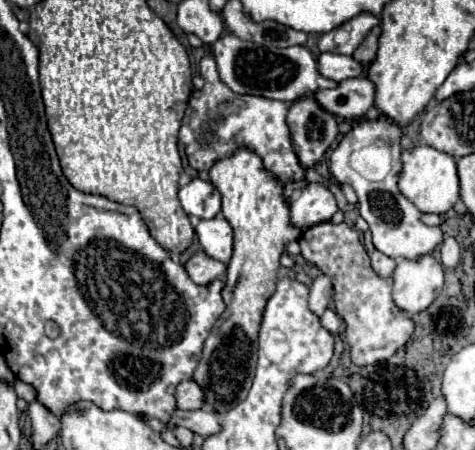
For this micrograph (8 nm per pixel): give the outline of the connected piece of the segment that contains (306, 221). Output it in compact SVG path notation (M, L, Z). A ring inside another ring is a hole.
M306 184L300 198L290 204L290 222L304 232L320 222L328 222L336 210L336 200L328 188L322 184Z

